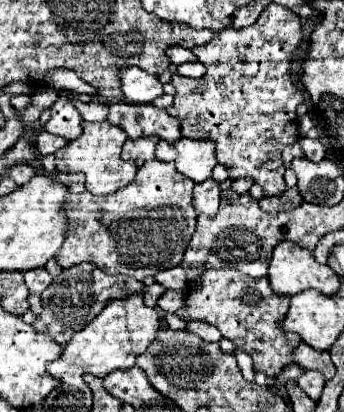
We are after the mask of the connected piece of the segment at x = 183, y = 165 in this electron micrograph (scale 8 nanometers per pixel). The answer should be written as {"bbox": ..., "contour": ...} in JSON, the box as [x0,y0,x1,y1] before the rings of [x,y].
{"bbox":[156,138,218,184],"contour":[[[182,138],[176,144],[160,140],[156,146],[156,158],[164,162],[174,162],[176,170],[196,184],[212,178],[212,170],[218,164],[212,140]]]}

